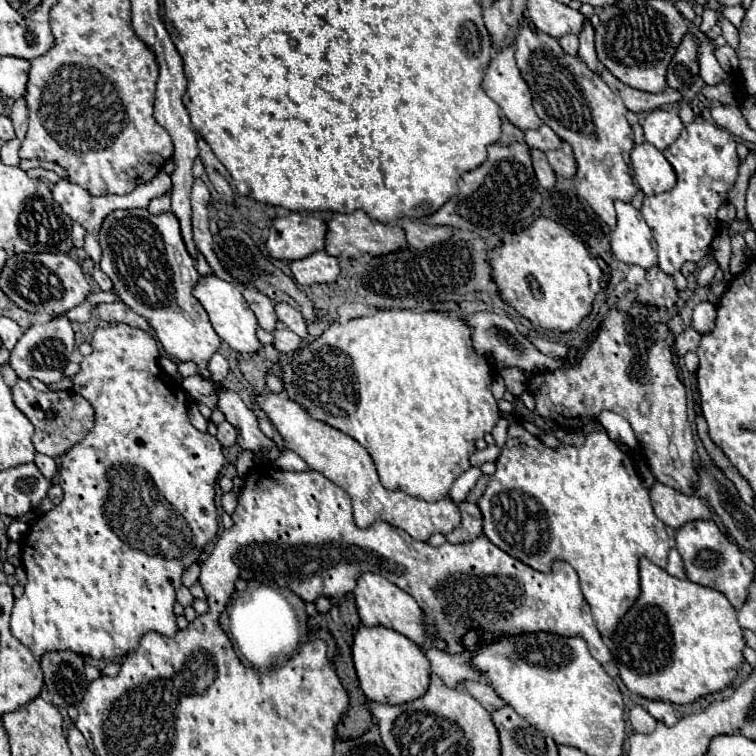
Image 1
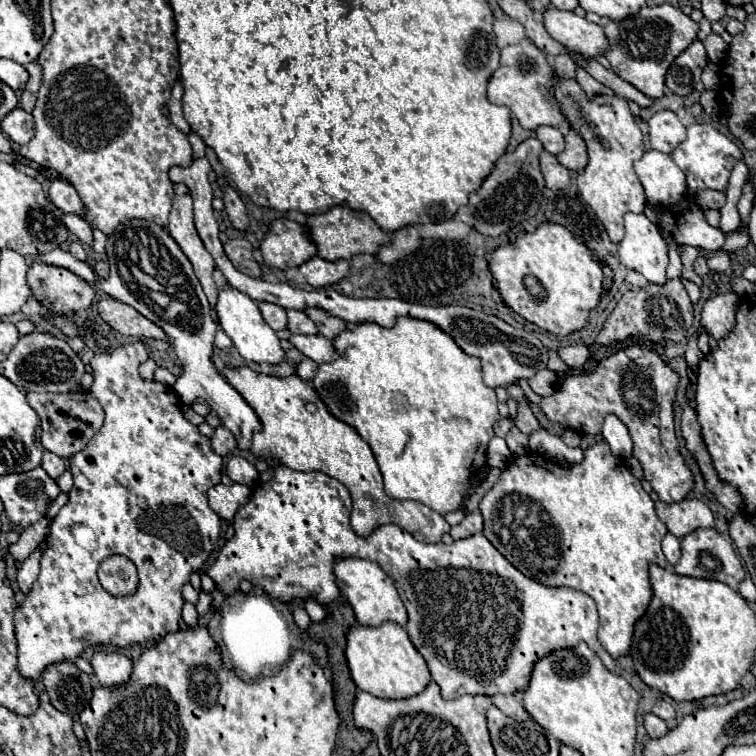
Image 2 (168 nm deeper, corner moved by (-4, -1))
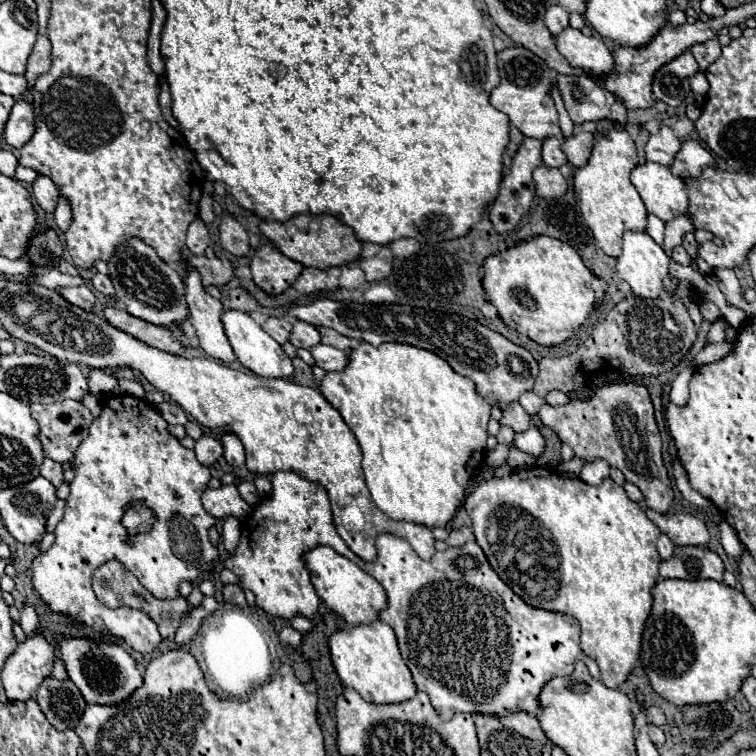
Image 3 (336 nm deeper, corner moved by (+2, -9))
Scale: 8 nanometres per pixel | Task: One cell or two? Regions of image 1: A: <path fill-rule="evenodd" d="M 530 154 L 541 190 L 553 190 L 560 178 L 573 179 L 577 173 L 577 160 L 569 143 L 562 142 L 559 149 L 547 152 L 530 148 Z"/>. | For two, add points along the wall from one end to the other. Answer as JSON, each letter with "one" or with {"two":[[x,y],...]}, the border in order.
{"A":{"two":[[545,152],[547,162],[558,179]]}}

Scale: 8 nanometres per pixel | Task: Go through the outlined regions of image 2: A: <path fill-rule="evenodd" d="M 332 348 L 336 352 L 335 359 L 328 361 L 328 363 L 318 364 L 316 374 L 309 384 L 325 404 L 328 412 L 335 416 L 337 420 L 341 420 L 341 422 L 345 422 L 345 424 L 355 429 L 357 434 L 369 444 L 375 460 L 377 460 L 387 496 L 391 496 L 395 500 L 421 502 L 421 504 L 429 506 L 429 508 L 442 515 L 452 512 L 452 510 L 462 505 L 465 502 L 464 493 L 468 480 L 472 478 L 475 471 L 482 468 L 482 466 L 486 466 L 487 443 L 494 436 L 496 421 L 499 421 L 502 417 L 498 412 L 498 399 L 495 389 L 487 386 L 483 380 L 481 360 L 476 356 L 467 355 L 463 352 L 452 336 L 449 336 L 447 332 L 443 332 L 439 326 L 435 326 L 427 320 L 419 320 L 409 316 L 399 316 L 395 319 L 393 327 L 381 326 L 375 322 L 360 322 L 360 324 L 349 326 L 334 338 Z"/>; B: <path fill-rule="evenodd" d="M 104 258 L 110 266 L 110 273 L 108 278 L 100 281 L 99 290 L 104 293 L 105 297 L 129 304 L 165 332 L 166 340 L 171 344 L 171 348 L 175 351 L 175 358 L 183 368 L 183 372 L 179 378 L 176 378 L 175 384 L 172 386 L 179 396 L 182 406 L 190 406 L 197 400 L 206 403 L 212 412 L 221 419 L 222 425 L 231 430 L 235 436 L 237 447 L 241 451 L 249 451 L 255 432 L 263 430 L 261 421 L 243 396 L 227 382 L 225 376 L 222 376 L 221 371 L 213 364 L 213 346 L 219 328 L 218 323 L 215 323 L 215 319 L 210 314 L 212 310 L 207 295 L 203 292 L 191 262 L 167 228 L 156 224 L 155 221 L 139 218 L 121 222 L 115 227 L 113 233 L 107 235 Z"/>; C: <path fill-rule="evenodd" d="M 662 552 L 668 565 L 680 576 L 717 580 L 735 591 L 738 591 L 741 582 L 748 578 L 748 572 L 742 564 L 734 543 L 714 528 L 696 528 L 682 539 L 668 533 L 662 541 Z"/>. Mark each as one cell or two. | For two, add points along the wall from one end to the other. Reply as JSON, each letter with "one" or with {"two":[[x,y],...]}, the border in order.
{"A":"one","B":"one","C":{"two":[[680,539],[680,556],[671,567]]}}

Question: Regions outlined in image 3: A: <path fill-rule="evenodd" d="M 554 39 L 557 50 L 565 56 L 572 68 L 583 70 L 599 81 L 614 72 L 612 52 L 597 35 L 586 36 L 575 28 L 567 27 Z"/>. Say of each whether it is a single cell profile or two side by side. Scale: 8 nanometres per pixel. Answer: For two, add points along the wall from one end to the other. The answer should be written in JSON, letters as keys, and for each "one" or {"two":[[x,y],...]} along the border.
{"A":"one"}

